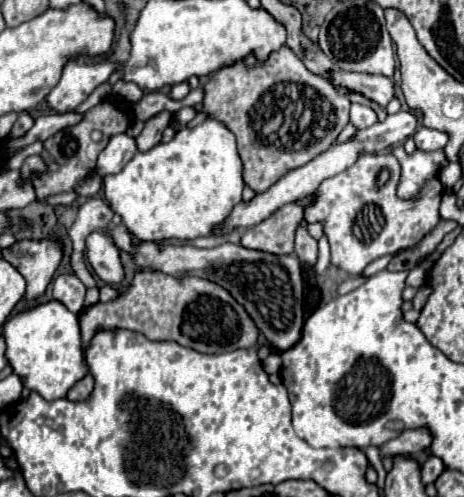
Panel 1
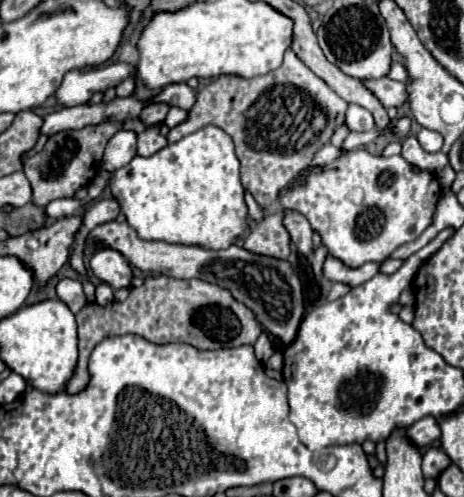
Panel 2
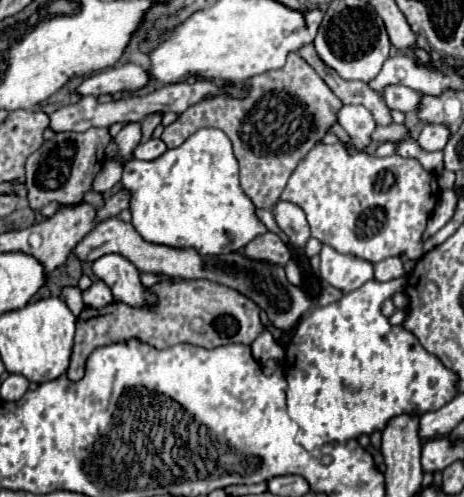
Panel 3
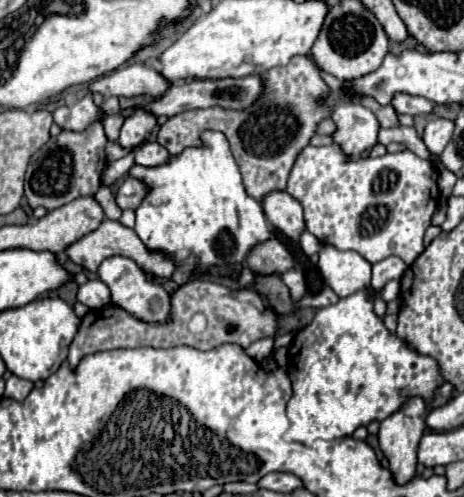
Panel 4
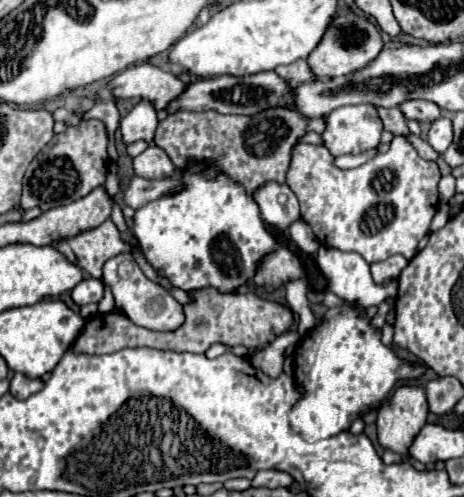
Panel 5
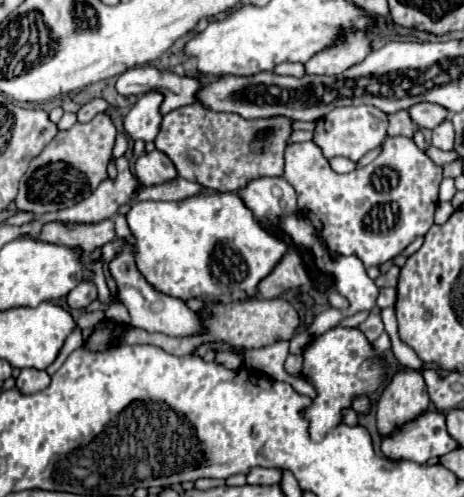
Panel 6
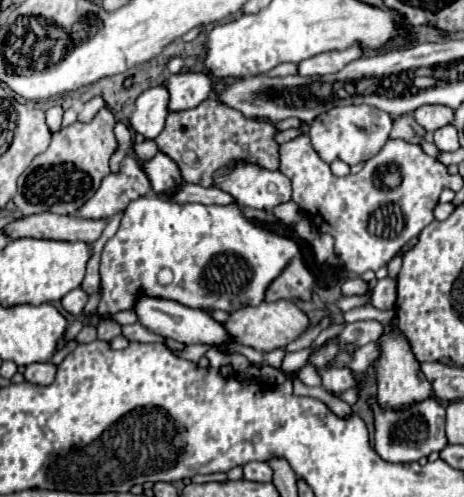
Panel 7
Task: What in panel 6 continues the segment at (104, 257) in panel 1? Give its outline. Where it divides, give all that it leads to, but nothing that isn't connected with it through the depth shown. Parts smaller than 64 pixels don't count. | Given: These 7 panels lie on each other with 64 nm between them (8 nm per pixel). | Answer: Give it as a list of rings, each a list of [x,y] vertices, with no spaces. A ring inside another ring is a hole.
[[[122,252],[118,258],[110,262],[110,272],[118,284],[118,300],[128,308],[132,316],[132,324],[146,332],[160,332],[166,336],[188,336],[188,332],[196,332],[196,312],[190,310],[182,300],[166,296],[154,290],[144,276],[136,270],[134,258],[130,252]]]

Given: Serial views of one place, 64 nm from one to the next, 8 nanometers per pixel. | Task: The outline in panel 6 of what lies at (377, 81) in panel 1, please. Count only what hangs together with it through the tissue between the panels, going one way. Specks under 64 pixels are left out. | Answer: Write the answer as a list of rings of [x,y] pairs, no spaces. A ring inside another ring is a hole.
[[[420,102],[420,104],[414,104],[410,108],[410,118],[420,128],[430,128],[432,130],[432,128],[436,128],[438,124],[442,124],[448,118],[448,110],[440,108],[440,104]]]

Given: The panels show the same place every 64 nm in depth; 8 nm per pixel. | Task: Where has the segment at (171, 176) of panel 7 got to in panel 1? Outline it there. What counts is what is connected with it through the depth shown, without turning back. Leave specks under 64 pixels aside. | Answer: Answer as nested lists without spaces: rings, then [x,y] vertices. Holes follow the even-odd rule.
[[[162,112],[162,114],[150,118],[150,120],[146,122],[144,130],[140,132],[140,136],[136,138],[138,150],[140,150],[140,152],[148,152],[148,150],[152,150],[156,144],[160,144],[160,142],[162,142],[162,132],[164,132],[164,128],[168,126],[168,122],[170,122],[170,112]]]

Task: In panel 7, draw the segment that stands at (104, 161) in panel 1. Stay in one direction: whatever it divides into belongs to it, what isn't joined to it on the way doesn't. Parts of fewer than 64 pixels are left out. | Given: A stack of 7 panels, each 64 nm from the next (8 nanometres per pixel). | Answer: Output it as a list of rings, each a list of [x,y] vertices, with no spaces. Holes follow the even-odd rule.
[[[156,84],[138,96],[136,110],[130,116],[130,128],[148,140],[154,140],[164,130],[168,114],[168,88],[164,88],[164,84]]]

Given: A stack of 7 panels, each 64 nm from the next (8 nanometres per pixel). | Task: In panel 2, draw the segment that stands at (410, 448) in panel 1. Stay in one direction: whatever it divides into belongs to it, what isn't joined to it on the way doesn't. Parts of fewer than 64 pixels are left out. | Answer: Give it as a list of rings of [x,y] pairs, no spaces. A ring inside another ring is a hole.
[[[426,416],[408,428],[408,436],[416,446],[430,446],[440,440],[440,428],[436,428],[436,420]]]

